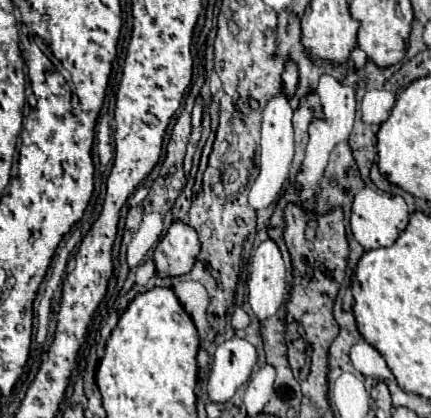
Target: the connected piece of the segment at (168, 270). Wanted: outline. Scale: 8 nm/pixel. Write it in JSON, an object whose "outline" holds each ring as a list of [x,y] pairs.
{"outline":[[[174,221],[168,233],[154,247],[154,263],[158,275],[184,275],[192,269],[196,255],[200,253],[200,241],[196,229]]]}

